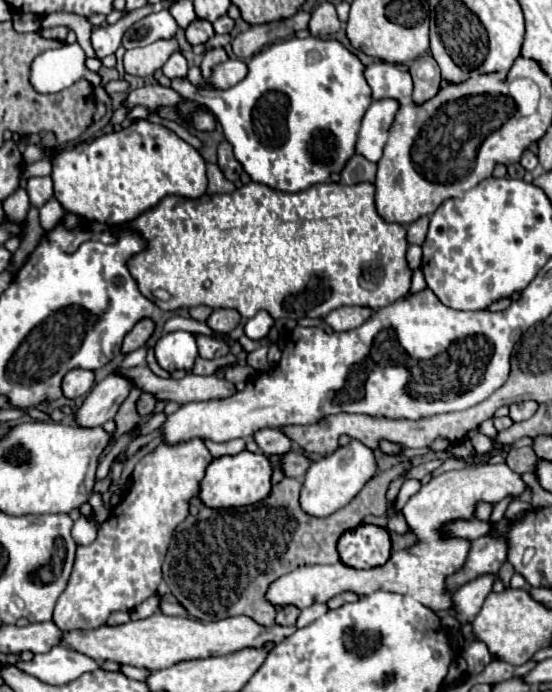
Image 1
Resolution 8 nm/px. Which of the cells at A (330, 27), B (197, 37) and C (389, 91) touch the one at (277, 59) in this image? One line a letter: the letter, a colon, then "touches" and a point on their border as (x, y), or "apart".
A: touches (320, 37)
B: apart
C: touches (367, 84)

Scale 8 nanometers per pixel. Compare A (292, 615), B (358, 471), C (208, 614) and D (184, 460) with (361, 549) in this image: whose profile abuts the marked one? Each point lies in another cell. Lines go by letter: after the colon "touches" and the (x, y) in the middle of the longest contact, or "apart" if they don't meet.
A: apart
B: apart
C: touches (340, 538)
D: apart

